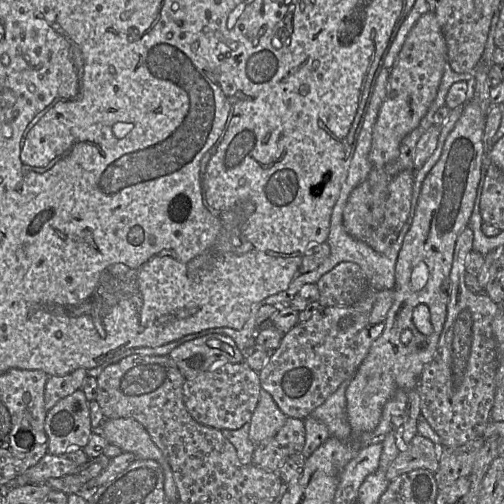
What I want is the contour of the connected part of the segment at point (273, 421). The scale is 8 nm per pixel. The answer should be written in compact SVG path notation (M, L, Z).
M261 389L258 404L250 420L249 438L258 445L269 439L285 424L287 416L280 410L273 397Z

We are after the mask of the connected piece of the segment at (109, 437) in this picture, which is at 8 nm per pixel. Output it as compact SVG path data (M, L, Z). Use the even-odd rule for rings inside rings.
M133 418L104 419L99 432L109 444L118 446L123 452L133 453L136 459L153 459L158 462L164 474L166 502L179 501L169 462L138 421Z

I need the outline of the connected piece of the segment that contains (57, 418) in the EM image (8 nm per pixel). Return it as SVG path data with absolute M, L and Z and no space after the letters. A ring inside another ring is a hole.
M82 389L59 400L45 418L48 453L62 455L74 448L84 448L93 432L89 401Z

